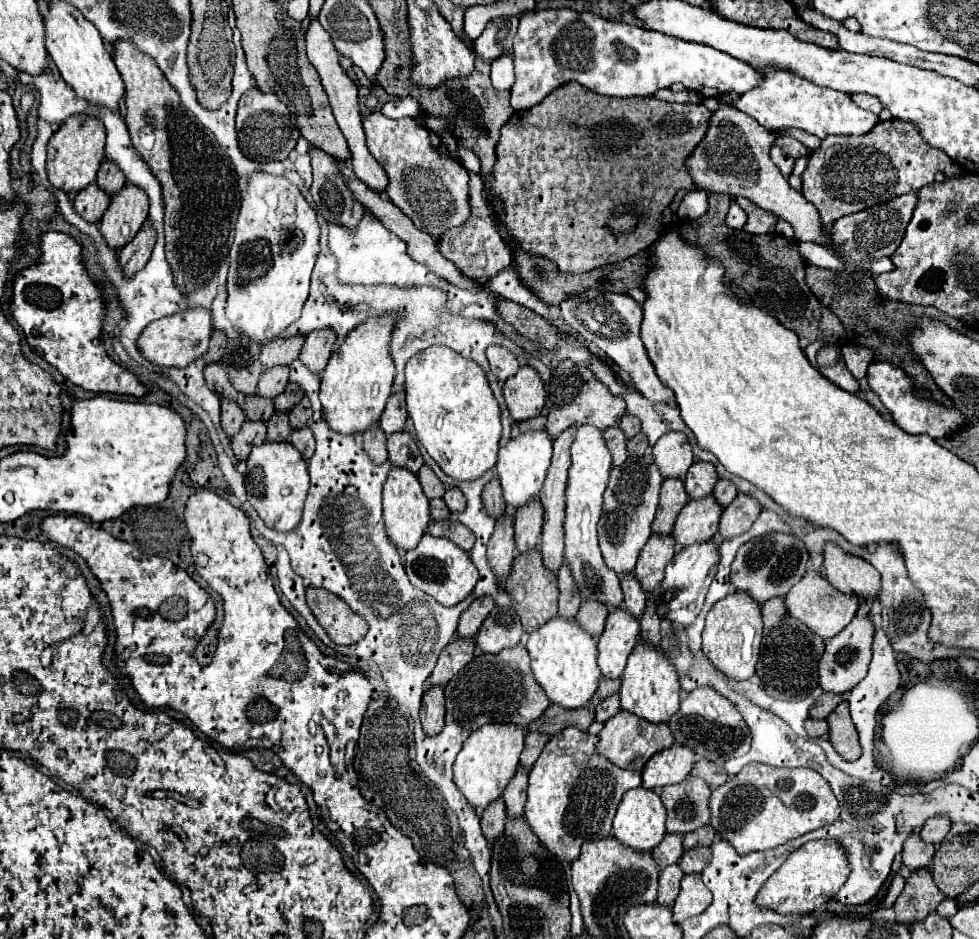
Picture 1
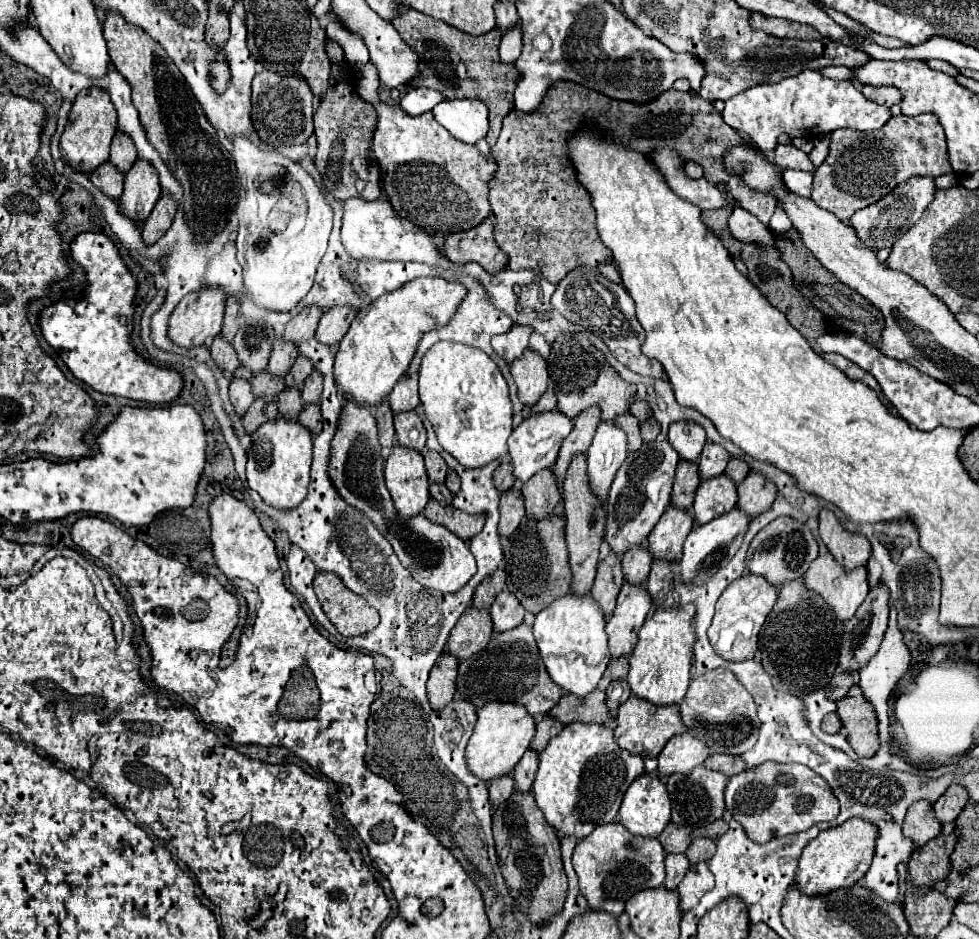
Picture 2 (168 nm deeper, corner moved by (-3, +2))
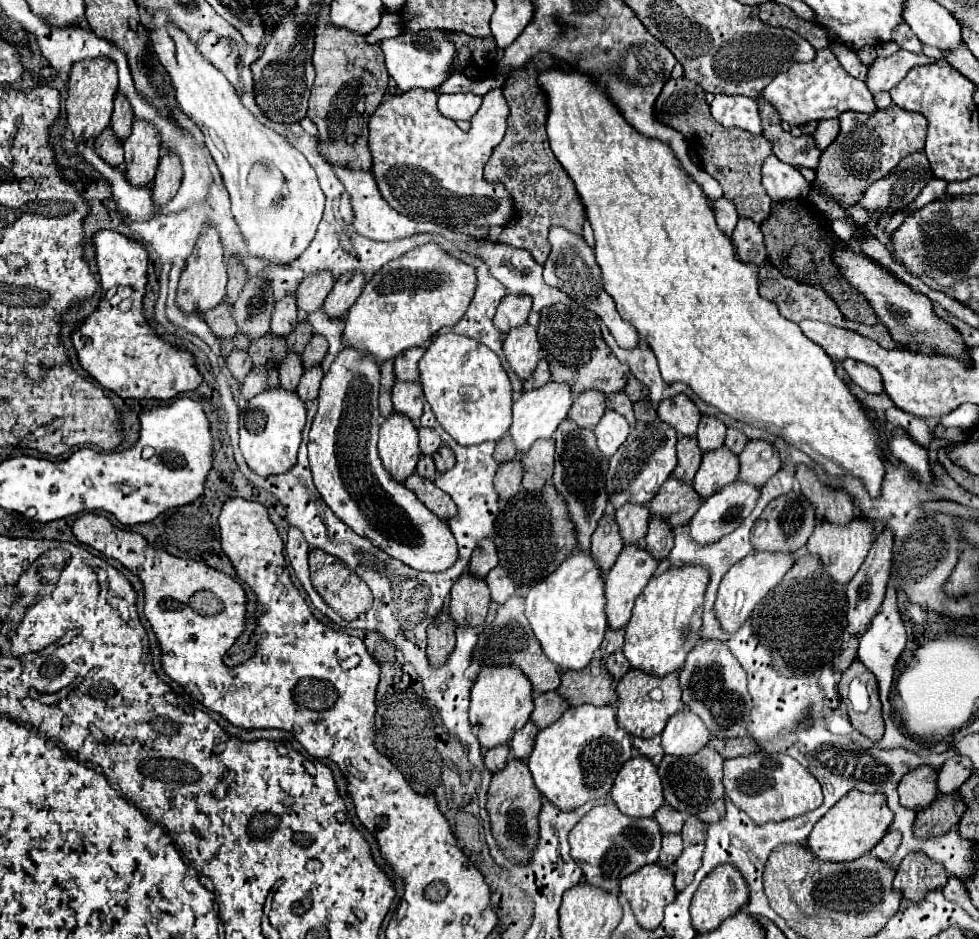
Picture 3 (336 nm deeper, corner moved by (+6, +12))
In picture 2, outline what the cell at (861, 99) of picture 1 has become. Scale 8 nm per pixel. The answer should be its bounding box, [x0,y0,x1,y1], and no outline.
[861,85,901,107]

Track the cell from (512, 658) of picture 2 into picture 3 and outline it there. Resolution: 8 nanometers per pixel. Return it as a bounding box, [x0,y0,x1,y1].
[472,595,562,693]

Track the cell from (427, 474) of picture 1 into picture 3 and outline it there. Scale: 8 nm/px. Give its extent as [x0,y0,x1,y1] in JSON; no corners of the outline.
[418,427,442,455]

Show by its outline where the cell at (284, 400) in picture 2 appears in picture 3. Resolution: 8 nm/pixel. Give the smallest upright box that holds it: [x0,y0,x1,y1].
[278,355,304,391]

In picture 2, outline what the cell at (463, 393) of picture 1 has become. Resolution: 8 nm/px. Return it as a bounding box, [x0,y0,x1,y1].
[419,341,513,467]

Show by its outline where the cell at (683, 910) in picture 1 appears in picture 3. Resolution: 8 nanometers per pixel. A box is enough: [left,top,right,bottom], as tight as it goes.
[672,843,704,891]

